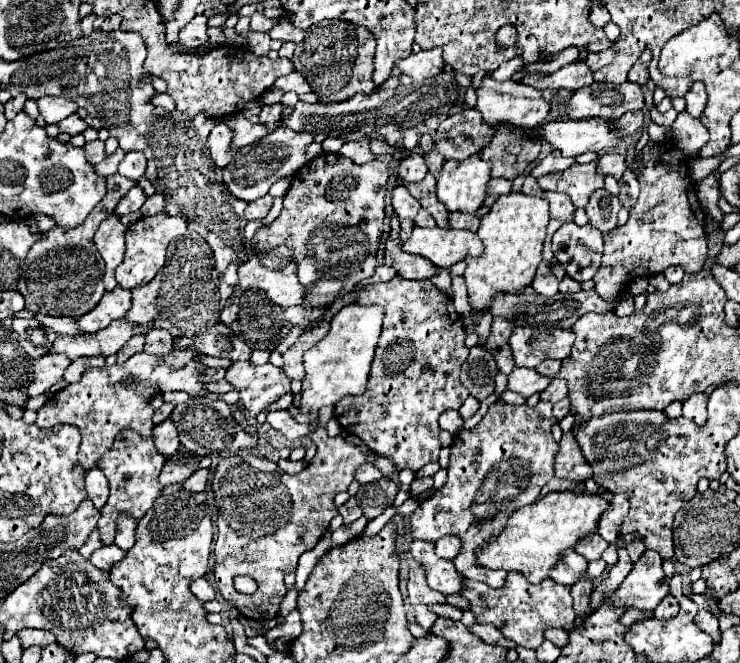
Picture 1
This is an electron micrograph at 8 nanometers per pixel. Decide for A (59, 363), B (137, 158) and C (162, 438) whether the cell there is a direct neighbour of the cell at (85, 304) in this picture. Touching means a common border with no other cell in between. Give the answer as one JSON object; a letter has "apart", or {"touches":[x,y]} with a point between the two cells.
{"A":"apart","B":{"touches":[126,177]},"C":"apart"}

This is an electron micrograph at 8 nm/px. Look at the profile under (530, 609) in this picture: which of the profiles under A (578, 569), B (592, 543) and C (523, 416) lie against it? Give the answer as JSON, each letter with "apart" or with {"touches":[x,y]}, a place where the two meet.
{"A":{"touches":[557,582]},"B":"apart","C":{"touches":[487,583]}}

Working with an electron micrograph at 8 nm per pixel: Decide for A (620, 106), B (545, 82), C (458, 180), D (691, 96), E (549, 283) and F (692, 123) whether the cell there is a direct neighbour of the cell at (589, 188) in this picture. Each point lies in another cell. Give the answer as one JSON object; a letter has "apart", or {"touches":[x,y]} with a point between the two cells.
{"A":"apart","B":"apart","C":"apart","D":"apart","E":"apart","F":"apart"}

